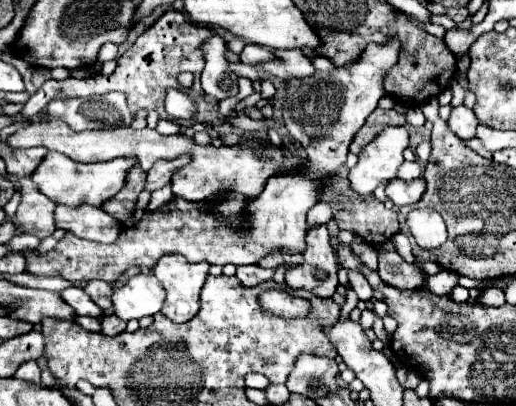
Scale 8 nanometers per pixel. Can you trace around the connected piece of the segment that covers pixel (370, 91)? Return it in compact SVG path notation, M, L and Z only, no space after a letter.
M396 41L388 45L368 45L360 55L360 63L352 69L334 69L328 73L318 71L306 81L288 81L286 97L282 107L282 121L290 135L304 147L306 161L294 173L274 175L268 179L264 191L248 201L246 213L250 215L250 225L244 229L228 229L228 225L216 225L216 219L208 213L206 203L190 203L182 197L172 197L172 201L156 211L146 211L142 221L134 227L124 227L118 239L110 245L84 241L74 233L66 233L56 249L48 253L36 253L32 249L22 251L26 257L26 271L38 277L62 277L72 285L86 287L92 279L116 281L120 273L128 267L150 267L162 255L180 253L190 263L206 261L210 265L250 265L260 261L272 249L280 251L304 251L306 237L306 213L318 203L320 193L326 187L326 179L338 175L338 169L346 163L348 145L352 143L358 129L364 125L366 117L376 109L380 97L384 97L382 77L398 61Z

